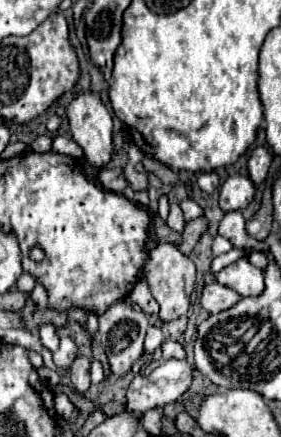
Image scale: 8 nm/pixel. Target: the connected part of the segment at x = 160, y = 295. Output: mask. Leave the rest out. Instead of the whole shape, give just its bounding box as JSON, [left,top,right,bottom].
[139,243,195,323]

